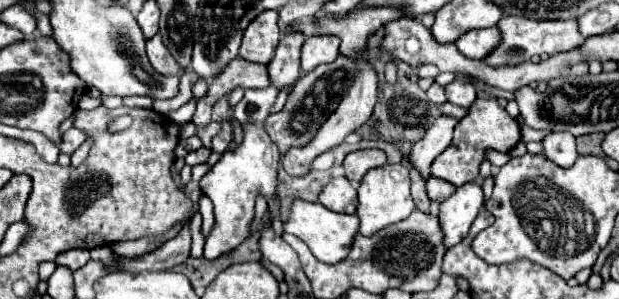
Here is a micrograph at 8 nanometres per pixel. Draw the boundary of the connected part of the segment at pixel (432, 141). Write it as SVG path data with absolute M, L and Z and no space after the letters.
M443 114L443 116L439 116L439 120L435 120L435 124L425 132L423 140L419 140L419 142L415 142L415 144L411 146L409 164L411 164L423 178L429 178L431 162L451 144L455 124L457 124L457 118Z

